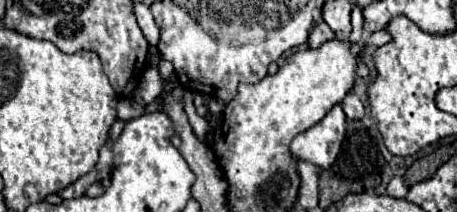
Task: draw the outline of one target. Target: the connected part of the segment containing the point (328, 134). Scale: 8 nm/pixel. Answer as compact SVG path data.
M335 105L319 123L299 133L291 141L291 153L301 161L311 161L319 167L329 167L341 151L345 129L345 113L341 105Z

